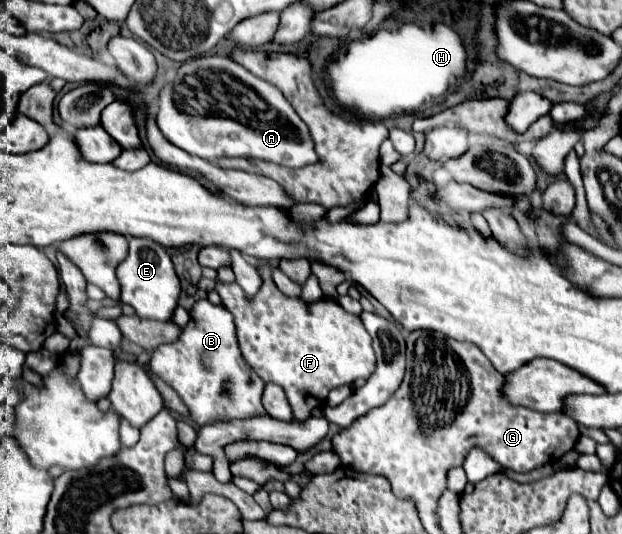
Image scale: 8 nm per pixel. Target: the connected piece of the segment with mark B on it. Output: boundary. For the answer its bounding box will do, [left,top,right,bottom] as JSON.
[150,300,264,426]

